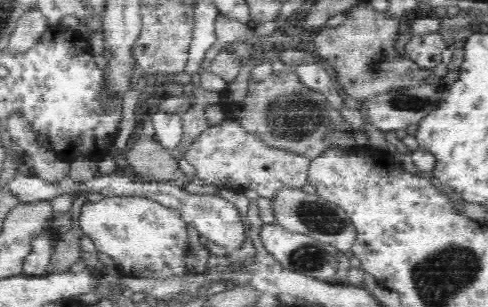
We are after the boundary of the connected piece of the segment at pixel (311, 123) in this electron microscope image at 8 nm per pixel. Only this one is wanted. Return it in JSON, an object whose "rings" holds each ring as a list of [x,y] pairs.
{"rings":[[[291,69],[281,74],[273,73],[260,82],[250,78],[247,93],[245,100],[237,105],[226,102],[224,114],[241,124],[245,131],[257,135],[265,145],[302,154],[311,161],[327,149],[336,148],[324,141],[325,134],[333,125],[327,98],[323,92],[305,86]]]}

